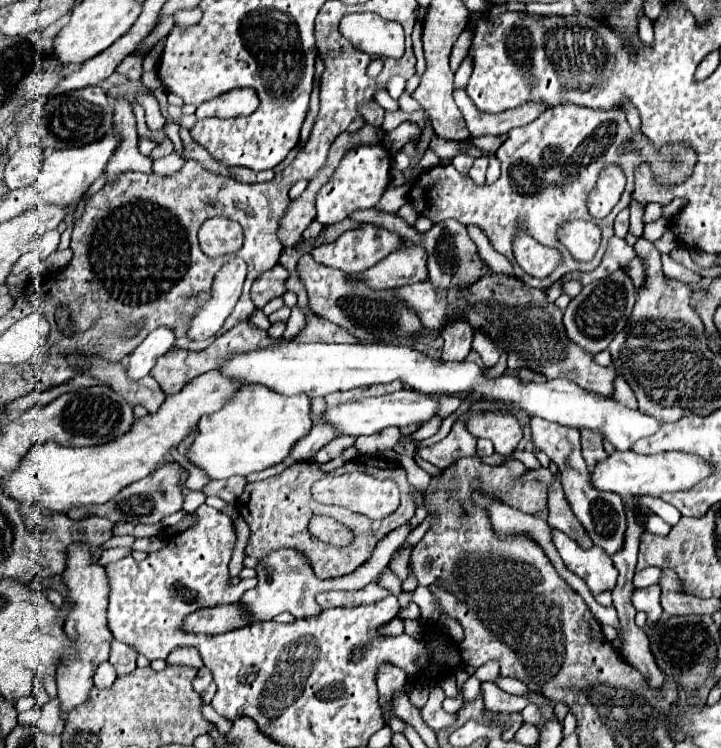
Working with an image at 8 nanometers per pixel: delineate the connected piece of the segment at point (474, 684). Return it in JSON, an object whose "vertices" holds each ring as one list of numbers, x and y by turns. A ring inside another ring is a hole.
{"vertices":[[470,677,466,683,464,683,464,701,472,701,476,699,480,691,480,681,476,677]]}

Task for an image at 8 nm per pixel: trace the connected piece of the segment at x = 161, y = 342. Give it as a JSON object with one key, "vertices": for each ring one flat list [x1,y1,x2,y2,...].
{"vertices":[[158,327,154,329,126,359,126,373,132,381,142,379,144,375,150,373,150,369,154,367,156,359,164,353,168,353,168,349,174,343,174,333,168,327]]}

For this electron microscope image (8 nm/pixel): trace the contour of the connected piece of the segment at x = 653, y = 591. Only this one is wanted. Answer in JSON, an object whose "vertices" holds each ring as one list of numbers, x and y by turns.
{"vertices":[[652,585,646,589,634,589,632,601,638,611,644,611,648,615,646,625,654,625,656,621,664,619,664,613,660,607,660,587,658,585]]}

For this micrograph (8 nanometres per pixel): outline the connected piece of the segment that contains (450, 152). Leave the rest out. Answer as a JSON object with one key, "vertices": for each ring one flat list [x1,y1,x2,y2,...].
{"vertices":[[432,135,432,139,430,139,430,149,440,159,452,159,452,157,456,157,460,153,460,147,462,147,462,143,458,143,458,141,444,141,438,135]]}

